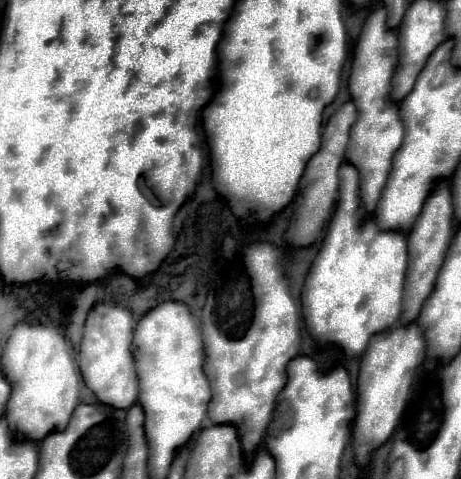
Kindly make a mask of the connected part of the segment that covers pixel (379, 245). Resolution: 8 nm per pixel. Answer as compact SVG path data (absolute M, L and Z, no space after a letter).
M343 163L339 167L339 203L335 215L329 223L329 231L323 239L323 247L319 249L309 275L303 285L303 317L309 333L319 343L335 343L347 355L361 355L371 339L371 335L387 331L391 325L397 323L401 315L401 295L405 283L405 269L407 269L407 233L403 231L379 231L373 215L365 215L363 219L357 217L359 209L359 173L355 165Z

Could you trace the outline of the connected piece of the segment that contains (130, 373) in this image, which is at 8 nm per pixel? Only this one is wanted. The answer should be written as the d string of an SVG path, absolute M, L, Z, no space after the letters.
M97 303L85 321L85 333L79 347L79 367L85 379L85 385L97 395L101 403L107 403L117 409L127 409L137 401L139 385L133 363L133 329L135 317L133 311L119 303Z

